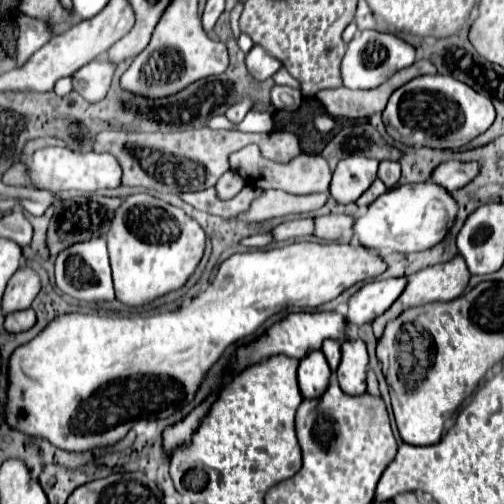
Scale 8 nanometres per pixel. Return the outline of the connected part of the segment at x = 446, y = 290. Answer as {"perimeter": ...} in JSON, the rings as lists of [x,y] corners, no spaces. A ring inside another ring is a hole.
{"perimeter":[[[456,254],[452,260],[448,260],[448,262],[444,262],[444,264],[428,266],[428,268],[424,268],[424,270],[420,270],[420,272],[410,274],[410,276],[408,276],[408,284],[406,284],[404,292],[400,294],[400,298],[386,310],[386,314],[376,322],[376,326],[372,326],[376,338],[382,336],[384,324],[386,324],[390,318],[398,316],[402,310],[406,310],[406,308],[410,308],[410,306],[424,306],[424,304],[434,302],[434,300],[436,300],[436,302],[442,302],[442,300],[454,300],[454,298],[458,298],[458,296],[462,294],[464,286],[468,284],[468,280],[470,280],[470,272],[468,272],[466,262],[464,262],[464,258],[462,258],[460,254]]]}

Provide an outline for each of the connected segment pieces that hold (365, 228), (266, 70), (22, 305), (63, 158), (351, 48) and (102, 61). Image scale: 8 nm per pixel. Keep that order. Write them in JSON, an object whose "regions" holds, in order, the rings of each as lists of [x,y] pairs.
{"regions":[[[[432,182],[404,184],[388,190],[354,220],[354,240],[372,252],[422,252],[436,246],[454,224],[456,202]]],[[[254,46],[248,56],[246,56],[246,66],[248,72],[256,78],[256,80],[266,80],[270,76],[274,76],[278,72],[278,68],[282,66],[278,58],[274,58],[272,54],[268,54],[262,46]]],[[[30,266],[20,268],[14,276],[12,282],[8,282],[8,290],[4,294],[4,302],[2,308],[4,312],[18,312],[18,310],[26,310],[32,306],[34,298],[38,296],[42,284],[40,284],[40,276],[36,270],[32,270]]],[[[42,148],[34,152],[34,158],[28,164],[30,184],[36,190],[46,192],[62,192],[62,190],[84,190],[96,192],[106,188],[120,186],[120,164],[112,154],[98,154],[98,152],[74,152],[68,148]]],[[[362,30],[358,32],[346,48],[346,54],[340,64],[342,84],[352,90],[370,90],[386,82],[394,72],[412,66],[416,60],[414,46],[406,44],[404,40],[396,38],[394,34],[382,34],[376,30]]],[[[98,58],[92,64],[82,66],[72,78],[74,78],[74,90],[82,94],[88,102],[98,102],[106,98],[112,76],[116,72],[116,64],[108,62],[106,58]]]]}

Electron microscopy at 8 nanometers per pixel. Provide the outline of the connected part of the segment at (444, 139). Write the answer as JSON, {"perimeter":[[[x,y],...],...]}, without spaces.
{"perimeter":[[[434,74],[434,76],[418,76],[410,80],[406,86],[400,86],[388,100],[384,110],[384,124],[388,126],[388,134],[404,142],[408,146],[428,146],[428,148],[460,148],[484,134],[496,118],[492,100],[472,90],[468,84]]]}

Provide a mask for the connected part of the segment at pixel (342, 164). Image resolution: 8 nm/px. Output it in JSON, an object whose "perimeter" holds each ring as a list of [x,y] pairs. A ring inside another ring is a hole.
{"perimeter":[[[352,156],[352,158],[340,160],[330,184],[332,198],[340,204],[356,202],[358,196],[366,192],[366,186],[372,184],[377,178],[378,166],[379,162],[364,156]],[[340,182],[344,186],[340,186]]]}

